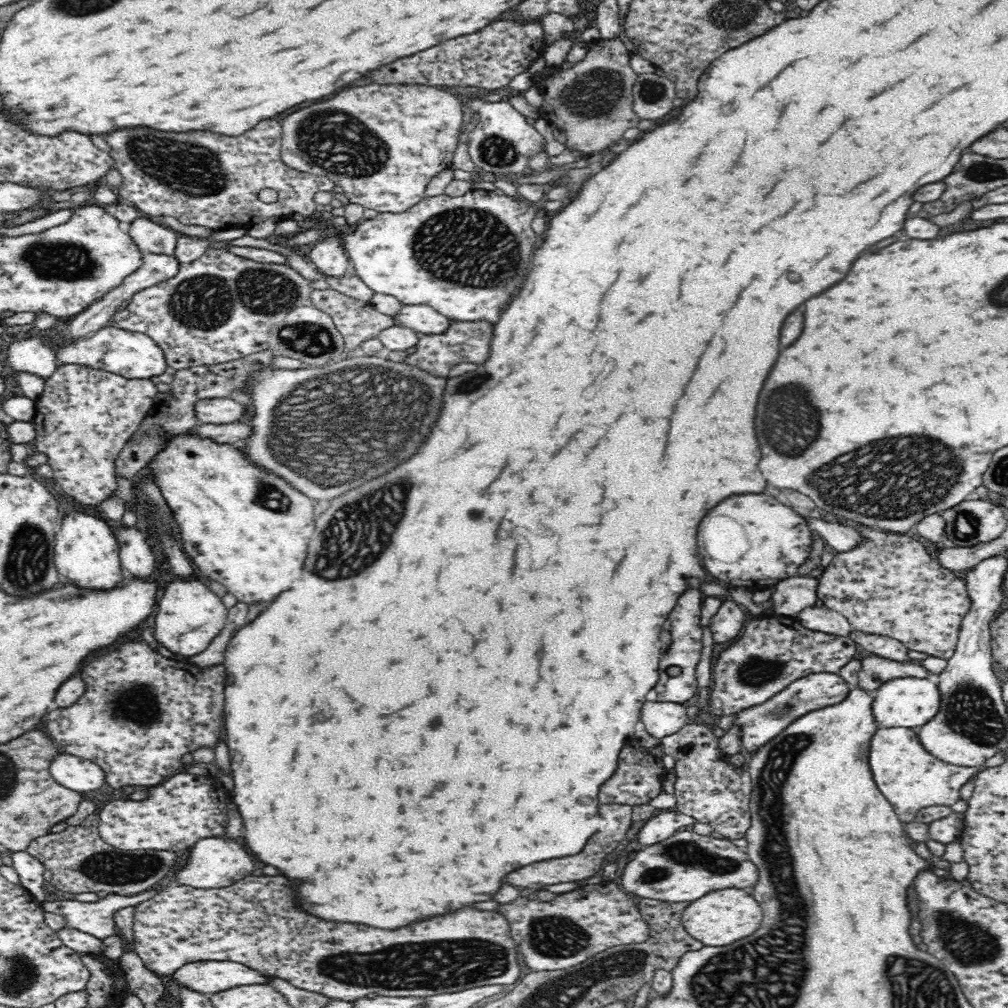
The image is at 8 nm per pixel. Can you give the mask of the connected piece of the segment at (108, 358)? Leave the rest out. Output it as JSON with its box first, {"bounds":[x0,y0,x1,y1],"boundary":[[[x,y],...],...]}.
{"bounds":[54,325,166,379],"boundary":[[[110,325],[82,338],[62,341],[54,345],[56,365],[84,365],[93,369],[119,374],[127,379],[149,379],[166,372],[166,357],[163,350],[147,334],[132,332]]]}

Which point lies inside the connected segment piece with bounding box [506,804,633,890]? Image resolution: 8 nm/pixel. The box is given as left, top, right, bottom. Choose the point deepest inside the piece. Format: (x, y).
(588, 863)

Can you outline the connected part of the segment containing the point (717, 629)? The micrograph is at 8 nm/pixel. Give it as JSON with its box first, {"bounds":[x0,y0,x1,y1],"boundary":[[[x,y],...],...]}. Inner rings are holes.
{"bounds":[709,602,746,642],"boundary":[[[724,602],[716,614],[712,616],[709,628],[712,632],[713,642],[730,642],[735,640],[746,622],[746,616],[742,618],[742,610],[736,602]]]}

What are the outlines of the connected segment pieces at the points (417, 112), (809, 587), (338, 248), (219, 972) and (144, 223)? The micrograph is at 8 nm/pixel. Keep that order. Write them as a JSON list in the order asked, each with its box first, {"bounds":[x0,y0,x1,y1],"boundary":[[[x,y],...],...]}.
[{"bounds":[280,84,464,214],"boundary":[[[368,84],[348,88],[330,100],[306,106],[282,120],[280,158],[294,170],[333,180],[342,187],[350,203],[379,213],[400,214],[426,197],[428,183],[452,164],[464,118],[462,105],[458,97],[433,86]]]},{"bounds":[772,574,818,617],"boundary":[[[796,574],[776,584],[776,592],[772,596],[772,608],[776,614],[796,617],[808,607],[814,607],[817,600],[818,579]]]},{"bounds":[308,236,352,278],"boundary":[[[330,236],[329,240],[314,245],[308,253],[310,263],[314,263],[315,270],[325,278],[344,277],[352,271],[340,237]]]},{"bounds":[172,962,273,996],"boundary":[[[190,962],[172,974],[176,983],[209,996],[214,992],[250,984],[273,984],[272,978],[259,974],[239,962]]]},{"bounds":[128,216,180,255],"boundary":[[[141,216],[130,223],[128,234],[140,251],[175,255],[180,234],[156,219]]]}]

